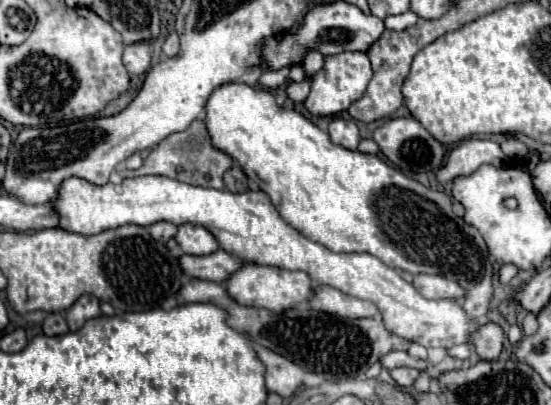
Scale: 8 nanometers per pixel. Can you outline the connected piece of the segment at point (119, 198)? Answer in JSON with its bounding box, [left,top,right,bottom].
[54,176,502,360]

